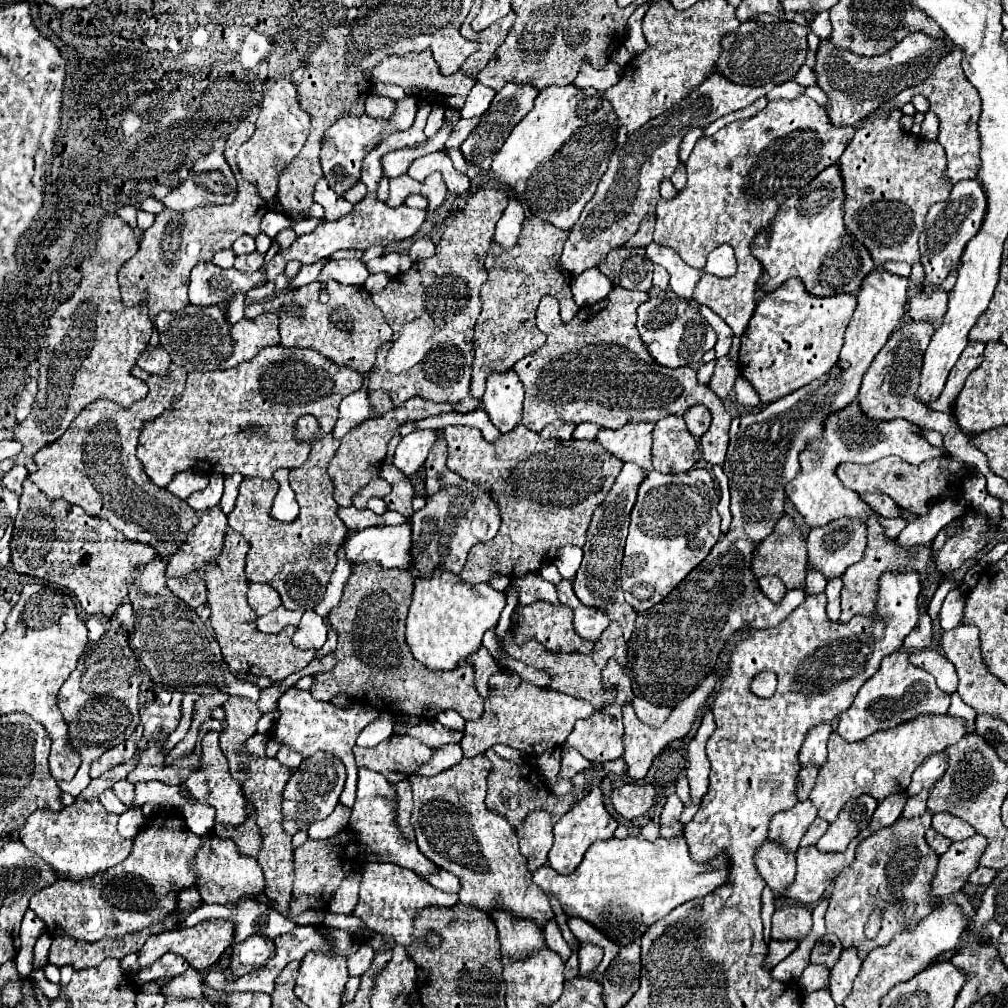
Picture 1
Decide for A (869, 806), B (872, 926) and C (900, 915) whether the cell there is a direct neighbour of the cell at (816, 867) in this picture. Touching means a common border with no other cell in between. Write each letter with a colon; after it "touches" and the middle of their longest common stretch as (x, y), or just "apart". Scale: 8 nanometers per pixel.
A: touches (837, 851)
B: apart
C: touches (844, 867)

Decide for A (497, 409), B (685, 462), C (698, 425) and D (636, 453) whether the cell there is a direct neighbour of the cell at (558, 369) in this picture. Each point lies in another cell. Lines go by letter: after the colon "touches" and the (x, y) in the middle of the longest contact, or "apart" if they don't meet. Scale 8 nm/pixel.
A: touches (523, 392)
B: touches (668, 415)
C: touches (710, 414)
D: touches (628, 423)

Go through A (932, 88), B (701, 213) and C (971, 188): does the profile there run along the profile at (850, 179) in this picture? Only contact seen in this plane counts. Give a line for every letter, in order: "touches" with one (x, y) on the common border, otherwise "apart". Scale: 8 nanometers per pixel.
A: touches (946, 160)
B: touches (847, 146)
C: touches (924, 221)

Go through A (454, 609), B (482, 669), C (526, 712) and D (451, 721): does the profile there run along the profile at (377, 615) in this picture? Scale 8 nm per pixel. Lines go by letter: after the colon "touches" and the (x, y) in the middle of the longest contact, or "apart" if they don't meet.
A: touches (408, 644)
B: touches (473, 679)
C: touches (480, 715)
D: touches (452, 710)

